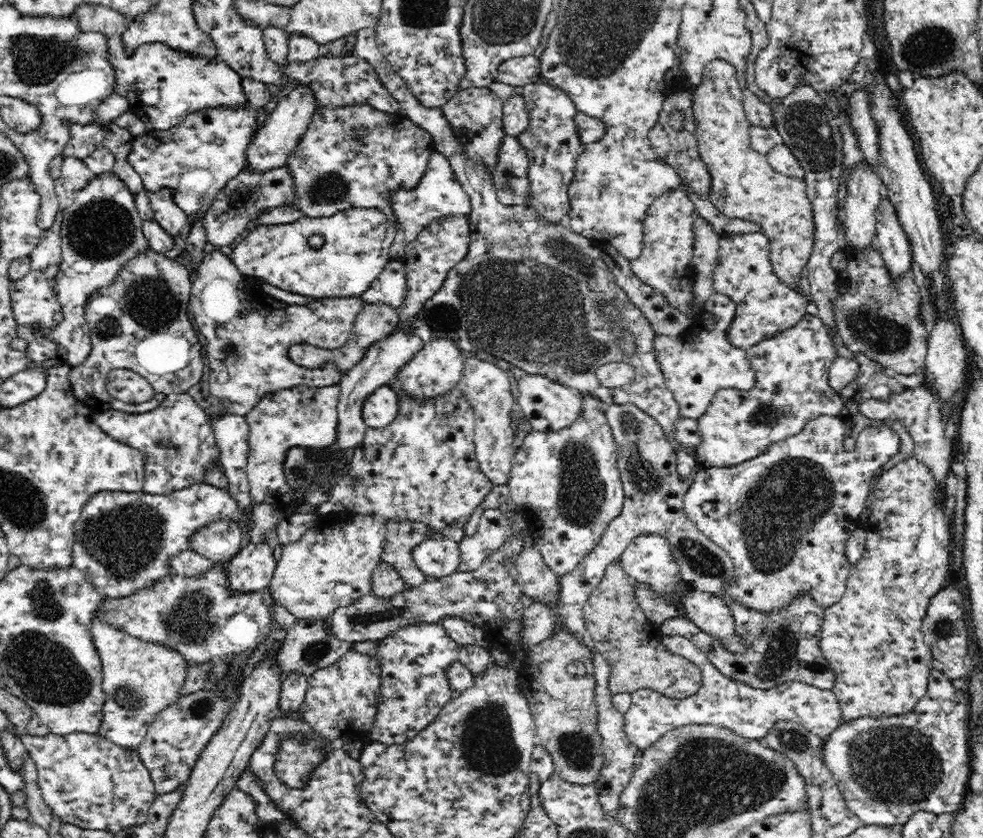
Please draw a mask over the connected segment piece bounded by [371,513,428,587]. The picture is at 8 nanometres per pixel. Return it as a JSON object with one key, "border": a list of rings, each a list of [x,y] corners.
{"border":[[[377,513],[371,516],[380,520],[384,526],[381,560],[396,566],[407,587],[422,584],[425,581],[424,574],[414,565],[411,552],[414,545],[426,538],[428,525],[410,520],[409,517],[379,516]]]}

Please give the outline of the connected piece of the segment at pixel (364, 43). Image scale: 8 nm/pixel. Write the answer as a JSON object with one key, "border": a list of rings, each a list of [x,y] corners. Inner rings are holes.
{"border":[[[366,27],[357,31],[357,43],[355,56],[368,62],[375,70],[376,77],[386,91],[388,91],[401,104],[400,113],[413,120],[420,128],[426,129],[433,136],[435,149],[440,150],[449,157],[454,170],[459,176],[460,184],[465,188],[471,199],[471,214],[469,215],[470,227],[472,227],[473,240],[470,245],[469,255],[458,268],[454,268],[445,285],[440,289],[421,310],[417,318],[418,332],[414,336],[404,336],[400,331],[393,339],[386,340],[380,347],[374,347],[361,363],[358,363],[352,371],[345,372],[339,382],[339,400],[337,411],[339,414],[340,445],[341,448],[355,449],[364,440],[368,425],[363,415],[365,400],[378,386],[392,383],[403,366],[424,347],[426,342],[434,338],[452,338],[456,345],[466,353],[486,350],[494,356],[500,356],[516,366],[520,366],[526,372],[541,372],[552,380],[570,386],[575,391],[594,393],[609,405],[637,404],[644,412],[653,416],[662,426],[665,432],[670,430],[674,420],[678,418],[679,404],[665,386],[665,377],[662,375],[659,361],[657,360],[657,347],[655,344],[655,331],[648,317],[630,300],[624,288],[617,284],[613,270],[606,264],[602,250],[584,236],[574,233],[567,225],[558,224],[547,227],[530,208],[525,205],[510,207],[504,205],[498,199],[495,185],[490,183],[482,169],[478,166],[470,166],[466,159],[459,154],[459,144],[455,142],[454,134],[450,132],[450,125],[440,110],[427,109],[419,103],[412,94],[408,85],[394,72],[392,64],[383,55],[376,42],[375,27]],[[613,296],[614,300],[620,300],[625,305],[625,316],[629,316],[629,324],[632,324],[634,333],[638,334],[639,351],[633,359],[622,355],[622,351],[615,348],[615,344],[608,335],[604,322],[594,312],[594,302],[599,297]],[[621,363],[632,372],[632,376],[622,386],[612,388],[601,383],[597,378],[597,370],[604,364]]]}

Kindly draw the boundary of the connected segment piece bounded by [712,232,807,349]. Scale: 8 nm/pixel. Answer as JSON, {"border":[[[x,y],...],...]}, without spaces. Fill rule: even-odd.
{"border":[[[762,232],[722,234],[713,271],[712,288],[737,301],[737,318],[733,324],[734,345],[738,348],[762,344],[786,332],[807,313],[804,296],[790,290],[773,273],[769,258],[769,240]]]}

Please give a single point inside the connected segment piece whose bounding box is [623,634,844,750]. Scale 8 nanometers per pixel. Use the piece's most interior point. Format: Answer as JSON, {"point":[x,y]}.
{"point":[752,713]}

